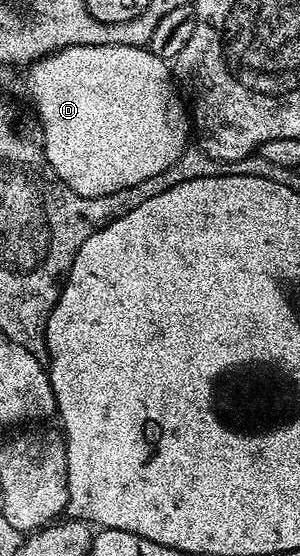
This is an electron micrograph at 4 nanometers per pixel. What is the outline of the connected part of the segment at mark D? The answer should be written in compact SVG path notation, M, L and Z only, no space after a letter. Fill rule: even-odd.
M70 46L27 65L25 72L24 92L29 102L36 104L36 116L44 131L44 156L56 177L74 194L98 198L138 186L138 182L162 174L166 166L174 166L189 147L190 112L178 91L173 69L169 61L158 58L147 47Z

